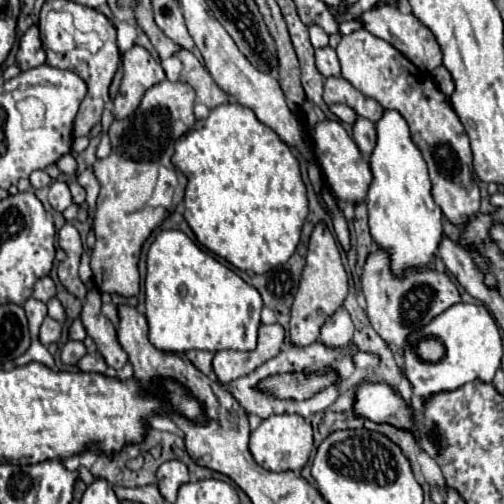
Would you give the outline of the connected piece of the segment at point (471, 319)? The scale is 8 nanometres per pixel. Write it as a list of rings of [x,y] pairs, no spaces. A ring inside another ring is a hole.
[[[456,303],[444,313],[440,313],[422,331],[418,331],[416,335],[408,339],[408,345],[404,349],[402,371],[412,383],[414,393],[420,399],[428,401],[436,393],[456,391],[462,385],[472,383],[472,381],[490,383],[494,379],[494,373],[500,369],[500,361],[502,361],[502,337],[488,309],[484,305],[474,305],[474,303]],[[426,337],[438,339],[446,349],[446,355],[436,363],[428,363],[416,353],[416,341],[422,341]]]

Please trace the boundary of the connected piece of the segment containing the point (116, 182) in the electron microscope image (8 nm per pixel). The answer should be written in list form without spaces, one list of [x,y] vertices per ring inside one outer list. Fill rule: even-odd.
[[[162,81],[150,87],[140,107],[126,119],[114,121],[110,127],[112,153],[106,159],[98,159],[92,169],[102,187],[96,201],[94,233],[96,245],[90,251],[90,267],[94,273],[94,285],[104,293],[116,293],[122,297],[134,297],[140,291],[138,261],[144,241],[166,219],[164,207],[146,207],[158,179],[158,167],[170,167],[170,155],[174,143],[194,125],[194,93],[186,83]]]

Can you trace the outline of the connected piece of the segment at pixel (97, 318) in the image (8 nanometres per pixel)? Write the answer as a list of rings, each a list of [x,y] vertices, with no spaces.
[[[92,287],[88,291],[80,317],[84,317],[84,327],[86,327],[88,335],[94,339],[96,349],[106,359],[108,367],[120,369],[128,361],[128,355],[118,343],[118,335],[116,335],[114,325],[102,313],[102,299],[100,299],[100,291],[96,287]]]

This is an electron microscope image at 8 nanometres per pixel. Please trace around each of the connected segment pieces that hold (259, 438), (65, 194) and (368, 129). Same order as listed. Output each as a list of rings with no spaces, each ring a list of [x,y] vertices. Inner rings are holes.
[[[270,415],[250,435],[250,451],[256,463],[268,471],[300,471],[312,453],[312,425],[300,415]]]
[[[52,181],[50,185],[50,193],[48,193],[48,201],[56,211],[64,211],[66,207],[72,205],[72,197],[70,197],[70,189],[68,183],[64,181]]]
[[[364,117],[356,119],[356,123],[354,123],[354,141],[356,141],[356,145],[362,153],[372,155],[372,151],[376,147],[376,129],[368,119],[364,119]]]

